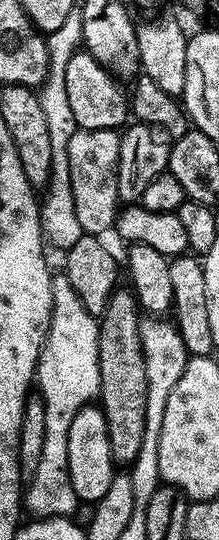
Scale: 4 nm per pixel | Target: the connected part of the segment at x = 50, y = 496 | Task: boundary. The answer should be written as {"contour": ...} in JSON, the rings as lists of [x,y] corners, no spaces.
{"contour":[[[67,283],[57,284],[52,294],[54,308],[46,321],[46,336],[40,346],[40,356],[36,359],[35,384],[40,384],[39,400],[42,402],[42,420],[44,423],[44,446],[39,463],[31,476],[32,483],[23,490],[22,505],[25,510],[32,512],[33,518],[41,517],[72,517],[78,502],[74,491],[68,488],[68,432],[70,423],[74,423],[74,415],[82,406],[95,402],[100,396],[100,368],[98,367],[98,335],[100,323],[97,314],[84,309],[84,304],[78,299],[78,295]]]}

